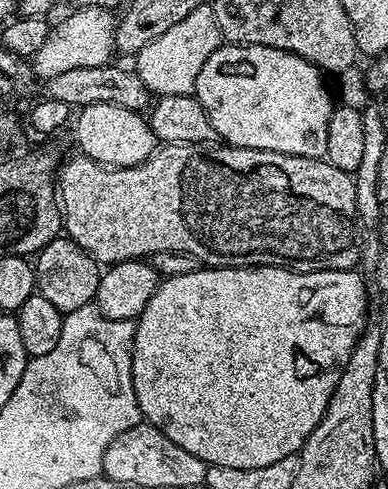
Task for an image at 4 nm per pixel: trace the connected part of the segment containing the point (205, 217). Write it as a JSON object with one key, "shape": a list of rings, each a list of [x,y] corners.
{"shape":[[[191,142],[164,144],[156,148],[149,159],[133,167],[113,169],[82,155],[74,155],[62,162],[57,173],[57,200],[63,214],[63,229],[77,247],[98,261],[100,266],[116,265],[122,261],[154,258],[156,253],[188,253],[196,262],[207,267],[242,267],[245,265],[279,265],[296,269],[298,273],[312,273],[318,269],[355,269],[361,261],[361,241],[357,236],[355,216],[355,178],[318,157],[298,157],[264,149],[239,149],[226,143],[194,145]]]}

